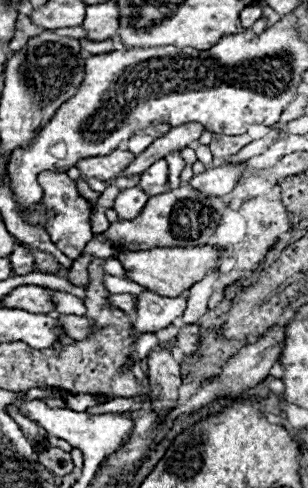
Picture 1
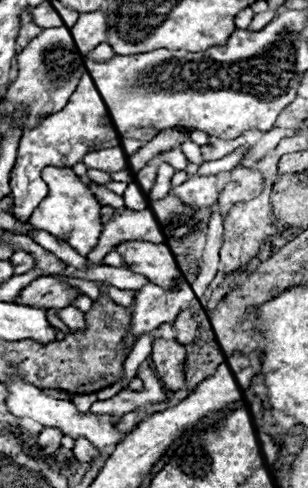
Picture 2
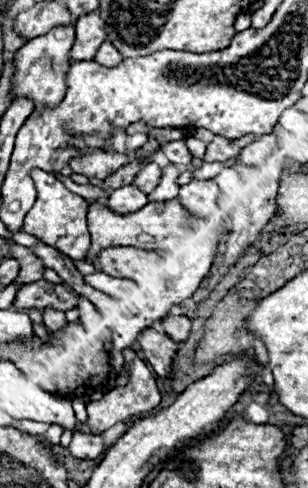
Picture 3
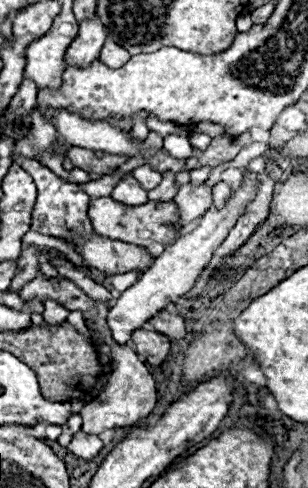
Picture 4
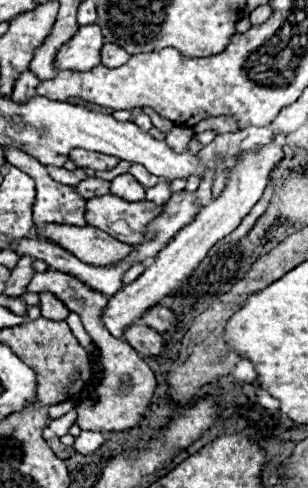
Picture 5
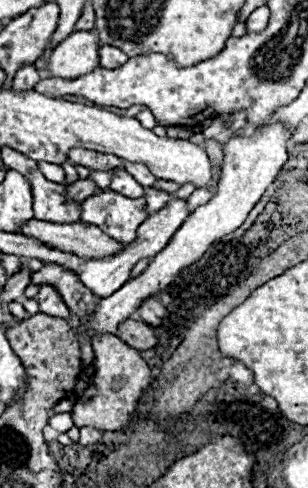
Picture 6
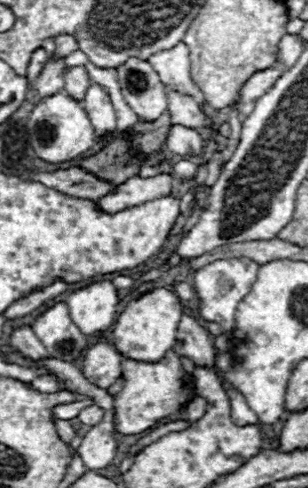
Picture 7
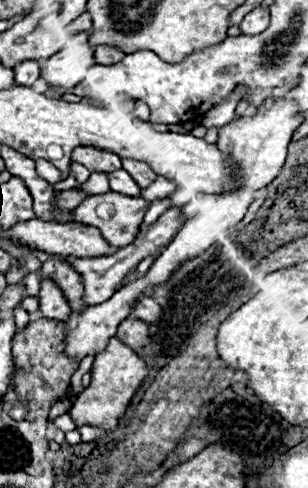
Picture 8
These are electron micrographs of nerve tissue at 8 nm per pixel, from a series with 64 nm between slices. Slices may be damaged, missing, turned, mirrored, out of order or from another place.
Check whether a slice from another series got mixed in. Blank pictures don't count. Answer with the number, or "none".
7

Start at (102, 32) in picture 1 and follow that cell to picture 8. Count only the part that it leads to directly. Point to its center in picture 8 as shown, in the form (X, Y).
(67, 69)

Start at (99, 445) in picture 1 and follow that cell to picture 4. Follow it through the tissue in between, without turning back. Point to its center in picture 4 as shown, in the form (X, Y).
(3, 389)

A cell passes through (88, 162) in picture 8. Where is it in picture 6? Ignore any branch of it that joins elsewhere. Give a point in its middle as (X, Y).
(94, 161)

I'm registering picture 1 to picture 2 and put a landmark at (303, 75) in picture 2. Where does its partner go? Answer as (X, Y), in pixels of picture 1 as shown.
(306, 73)

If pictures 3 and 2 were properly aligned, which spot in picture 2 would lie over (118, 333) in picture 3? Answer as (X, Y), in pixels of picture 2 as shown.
(124, 332)

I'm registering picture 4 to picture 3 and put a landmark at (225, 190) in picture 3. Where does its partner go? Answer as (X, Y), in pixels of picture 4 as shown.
(226, 186)

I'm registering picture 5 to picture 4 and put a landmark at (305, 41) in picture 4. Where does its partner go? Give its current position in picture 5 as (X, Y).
(305, 41)

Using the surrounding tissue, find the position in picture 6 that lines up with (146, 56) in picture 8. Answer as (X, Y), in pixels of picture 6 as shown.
(148, 59)

